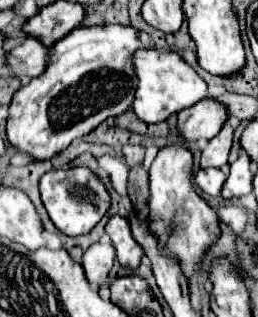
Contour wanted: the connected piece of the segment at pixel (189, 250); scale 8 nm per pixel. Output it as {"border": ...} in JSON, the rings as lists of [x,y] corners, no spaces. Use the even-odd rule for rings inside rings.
{"border":[[[171,144],[159,150],[157,158],[149,168],[149,232],[157,238],[163,254],[175,256],[187,280],[199,270],[201,258],[207,254],[207,248],[219,238],[219,218],[209,208],[209,204],[197,194],[193,186],[193,154],[181,146]]]}

